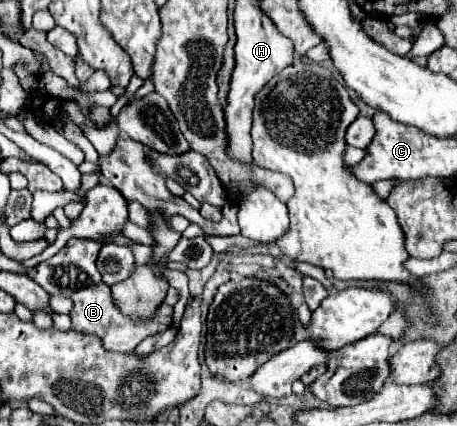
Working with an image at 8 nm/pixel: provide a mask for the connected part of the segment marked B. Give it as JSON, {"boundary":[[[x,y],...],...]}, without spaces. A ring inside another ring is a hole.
{"boundary":[[[69,239],[69,243],[57,255],[29,269],[29,277],[39,283],[49,295],[59,295],[61,281],[61,295],[73,299],[73,309],[69,315],[72,328],[76,332],[97,335],[103,347],[109,351],[133,351],[145,337],[161,333],[171,325],[173,309],[169,305],[159,305],[153,319],[137,319],[133,315],[123,315],[123,311],[119,311],[119,307],[115,305],[109,287],[101,281],[101,273],[95,267],[99,249],[101,245],[89,239]]]}

